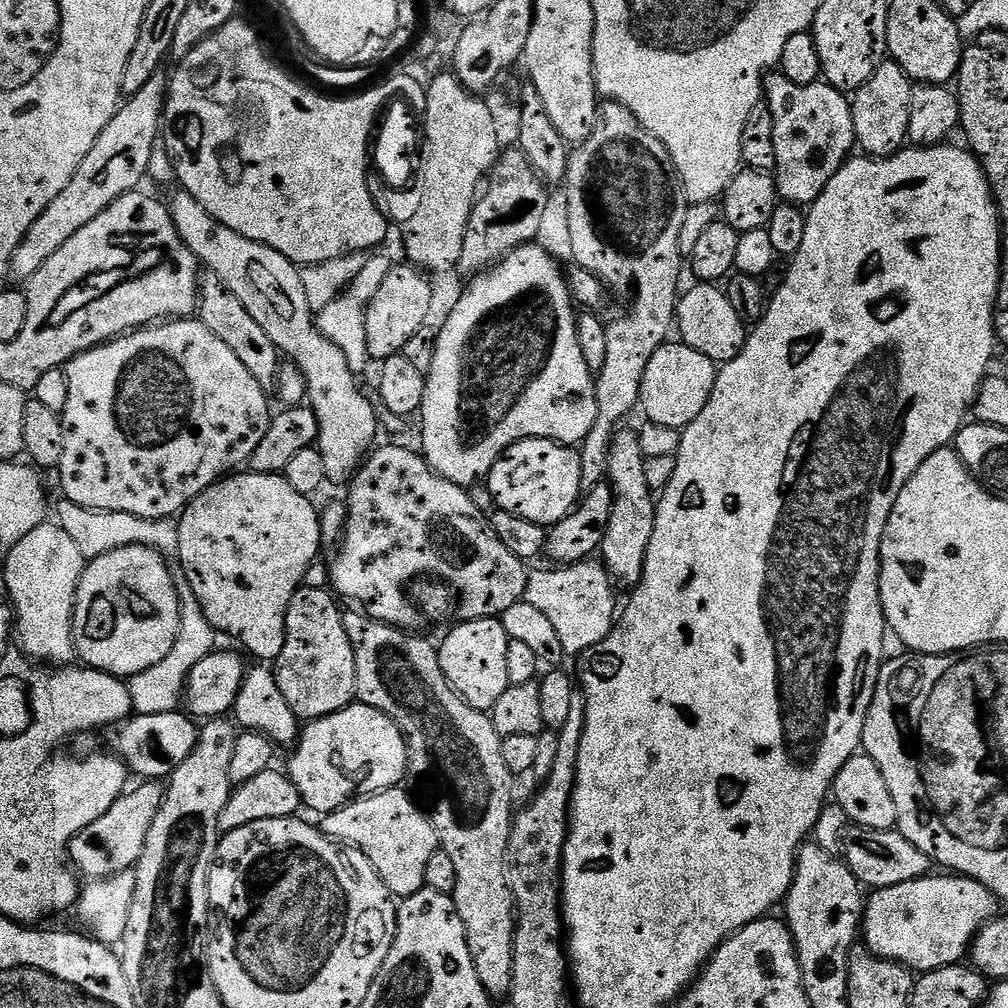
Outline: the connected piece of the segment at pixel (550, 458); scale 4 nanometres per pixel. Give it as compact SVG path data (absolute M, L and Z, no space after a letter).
M519 440L492 467L486 486L492 491L499 511L551 526L567 518L577 507L582 496L581 478L580 454L575 447L554 440Z

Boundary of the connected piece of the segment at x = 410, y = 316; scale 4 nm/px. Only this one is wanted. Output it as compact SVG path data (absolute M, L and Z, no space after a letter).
M415 266L403 267L392 267L390 274L386 274L386 282L382 282L378 294L374 294L374 302L370 302L370 306L366 310L364 319L366 322L366 346L369 357L376 362L383 362L392 356L401 355L406 342L410 342L410 338L414 338L414 334L418 334L418 330L429 323L428 315L432 312L432 284L428 280L431 279Z

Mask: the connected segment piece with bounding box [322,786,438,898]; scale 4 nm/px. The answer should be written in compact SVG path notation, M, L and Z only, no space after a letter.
M403 787L387 788L372 796L362 796L343 808L327 813L323 820L324 835L366 854L378 878L382 878L393 897L413 896L425 888L424 875L430 863L430 854L438 851L436 831L427 815Z

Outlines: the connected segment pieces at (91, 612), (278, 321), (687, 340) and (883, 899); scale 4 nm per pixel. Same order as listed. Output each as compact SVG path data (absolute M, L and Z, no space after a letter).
M126 547L87 561L78 582L72 615L72 647L89 668L121 678L140 678L170 654L180 629L180 603L169 561L152 548Z
M176 190L172 200L170 199L170 211L174 226L184 245L196 255L196 259L211 275L220 279L220 283L226 286L226 290L230 290L230 294L234 294L234 298L238 298L238 302L242 302L242 306L246 306L246 310L250 310L250 318L254 318L254 322L258 322L258 326L266 330L266 338L274 342L281 357L287 358L299 370L305 380L307 407L312 409L312 413L318 420L315 447L320 449L322 463L326 470L325 481L329 485L347 485L360 471L361 464L377 443L375 442L376 412L372 409L371 402L360 393L360 388L356 385L357 377L346 362L346 356L342 354L342 350L338 350L338 346L334 346L320 332L314 313L310 310L310 302L306 302L306 286L302 286L301 269L290 263L282 254L278 254L278 250L242 238L234 234L234 230L222 226L222 222L206 214L206 210L202 210L198 201L186 191Z
M696 282L693 288L679 297L676 305L675 327L680 328L679 339L688 348L693 348L699 354L713 361L717 366L729 364L733 358L744 348L746 339L746 325L734 306L730 306L727 291L720 292L715 283Z
M929 874L898 886L877 888L867 897L862 940L875 956L893 960L916 974L960 964L973 940L997 915L998 901L982 882L959 874Z

